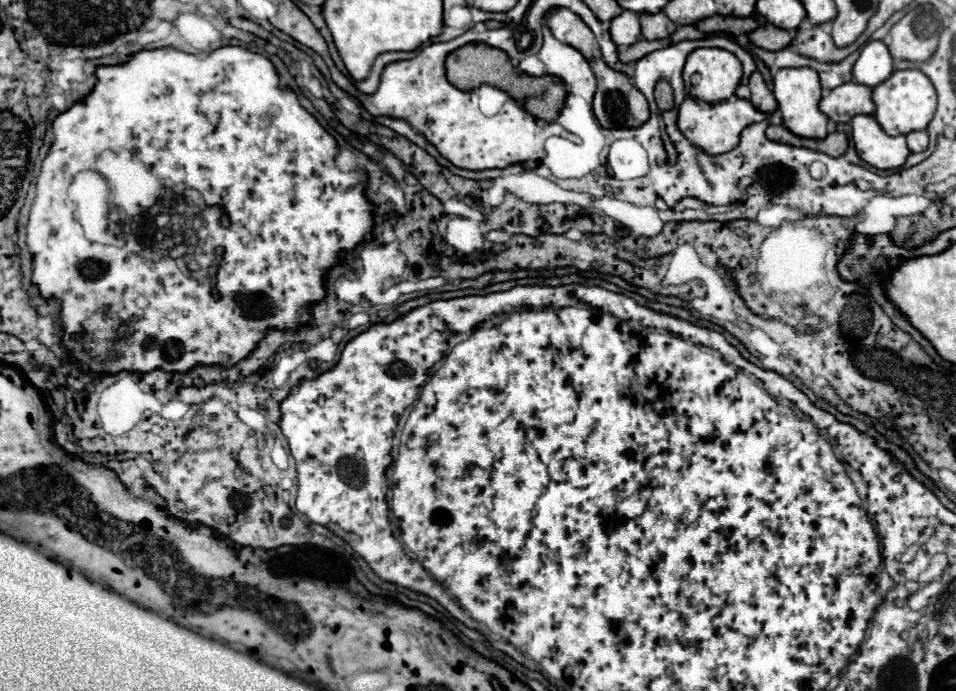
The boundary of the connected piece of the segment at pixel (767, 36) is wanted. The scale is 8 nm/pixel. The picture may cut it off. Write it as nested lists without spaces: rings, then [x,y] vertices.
[[[764,25],[764,27],[758,27],[756,31],[752,31],[748,35],[748,39],[750,39],[750,43],[754,43],[756,47],[762,47],[766,51],[780,51],[790,45],[792,35],[790,35],[790,31],[776,29],[776,25]]]

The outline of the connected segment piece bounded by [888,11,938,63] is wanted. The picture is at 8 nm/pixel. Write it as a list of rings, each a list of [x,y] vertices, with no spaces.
[[[910,11],[890,29],[888,49],[890,49],[890,55],[896,59],[908,59],[914,63],[922,63],[934,55],[938,47],[938,37],[932,35],[928,39],[920,39],[912,27],[914,17],[916,13]]]

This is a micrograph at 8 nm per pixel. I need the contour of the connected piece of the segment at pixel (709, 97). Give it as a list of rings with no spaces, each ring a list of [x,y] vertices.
[[[696,49],[684,65],[684,83],[690,95],[704,103],[726,101],[736,93],[742,65],[722,49]]]

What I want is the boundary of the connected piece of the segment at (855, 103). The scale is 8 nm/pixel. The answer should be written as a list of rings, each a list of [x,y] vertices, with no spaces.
[[[848,81],[828,93],[820,101],[820,111],[824,111],[836,123],[848,123],[856,115],[872,115],[874,101],[872,89],[854,81]]]

